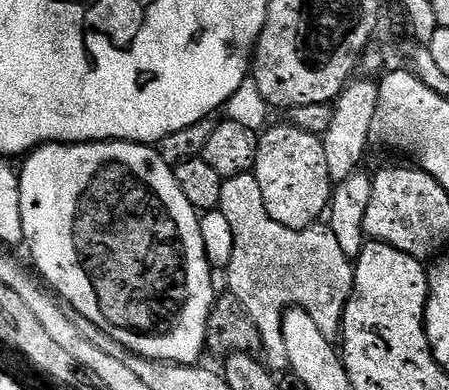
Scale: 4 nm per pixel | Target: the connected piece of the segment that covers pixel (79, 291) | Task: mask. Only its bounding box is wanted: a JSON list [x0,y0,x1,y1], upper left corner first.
[19,141,215,365]

